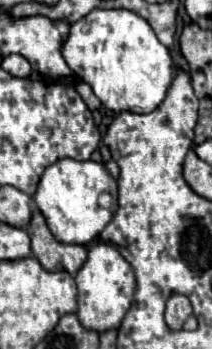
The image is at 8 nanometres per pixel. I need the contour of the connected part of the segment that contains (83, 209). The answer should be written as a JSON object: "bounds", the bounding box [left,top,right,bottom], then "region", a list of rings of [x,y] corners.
{"bounds":[33,158,117,246],"region":[[[65,158],[51,164],[43,172],[37,192],[33,194],[33,202],[35,208],[45,216],[49,230],[53,232],[53,236],[57,236],[59,242],[87,246],[113,220],[117,210],[116,196],[117,182],[113,176],[109,182],[109,172],[101,162],[79,162]]]}

